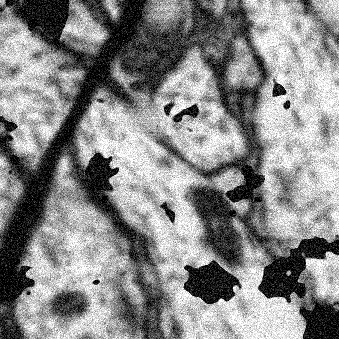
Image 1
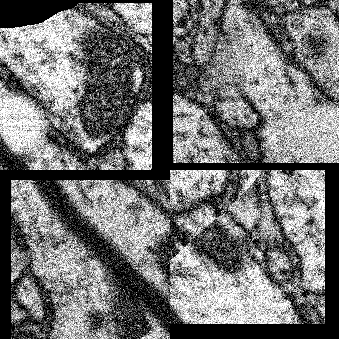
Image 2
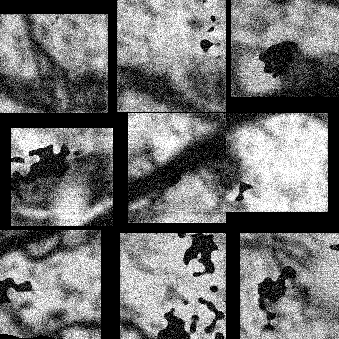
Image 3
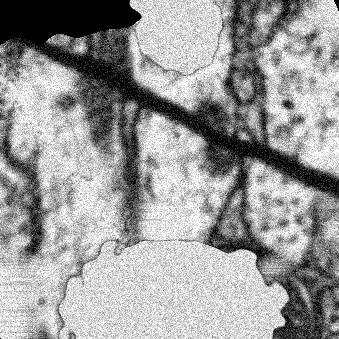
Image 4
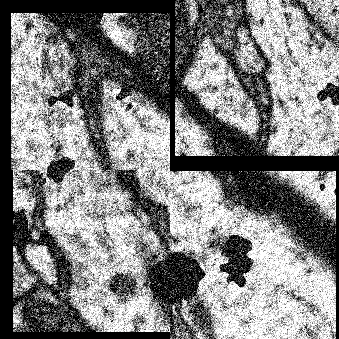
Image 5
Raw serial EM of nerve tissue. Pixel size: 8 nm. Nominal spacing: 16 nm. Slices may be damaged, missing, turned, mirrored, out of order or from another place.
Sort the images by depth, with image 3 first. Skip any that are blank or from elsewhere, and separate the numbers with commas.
3, 4, 2, 5, 1

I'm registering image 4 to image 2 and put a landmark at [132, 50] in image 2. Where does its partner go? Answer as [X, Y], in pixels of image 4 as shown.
[314, 327]

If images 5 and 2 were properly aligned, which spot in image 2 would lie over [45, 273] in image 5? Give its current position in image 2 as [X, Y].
[33, 309]

